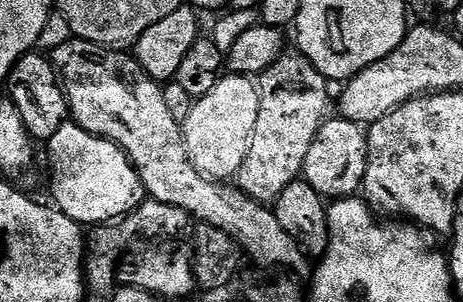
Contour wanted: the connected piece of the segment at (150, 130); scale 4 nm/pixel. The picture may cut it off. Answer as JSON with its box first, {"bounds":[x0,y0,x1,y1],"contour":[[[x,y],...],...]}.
{"bounds":[49,37,313,277],"contour":[[[73,37],[65,45],[50,52],[49,58],[55,65],[60,83],[63,84],[70,118],[81,129],[102,139],[113,141],[126,151],[127,158],[139,175],[144,192],[150,198],[161,201],[165,205],[177,205],[177,209],[185,209],[185,213],[192,215],[199,223],[208,223],[210,227],[229,233],[229,237],[239,242],[239,248],[242,249],[244,256],[250,262],[252,259],[253,262],[260,263],[263,269],[278,269],[294,273],[299,277],[312,274],[313,267],[312,264],[307,264],[309,259],[304,249],[281,227],[281,222],[268,204],[250,199],[244,191],[239,190],[238,186],[224,185],[222,182],[208,179],[200,171],[195,170],[185,149],[182,126],[177,121],[173,121],[169,108],[165,105],[163,87],[156,80],[151,79],[149,73],[145,73],[145,69],[134,54],[93,45],[89,41]]]}

